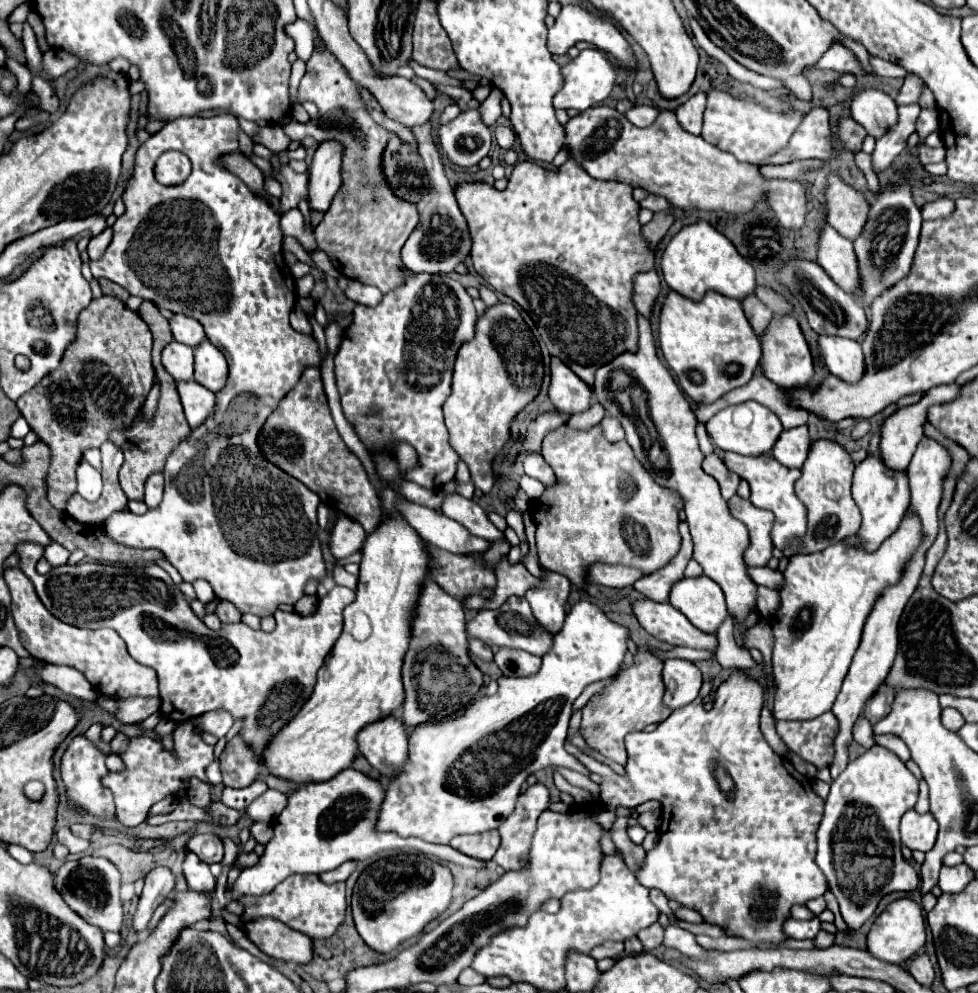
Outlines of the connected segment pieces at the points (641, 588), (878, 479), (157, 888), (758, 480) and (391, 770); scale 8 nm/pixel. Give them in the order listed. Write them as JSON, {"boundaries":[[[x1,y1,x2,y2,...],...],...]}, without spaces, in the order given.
{"boundaries":[[[680,522,680,534,682,534,682,548,674,556,674,560,670,560,660,572,654,572,654,574,644,576,638,582,634,582,634,588,638,592,642,592,644,596,650,596,652,600,656,596,656,602,666,602,668,600,670,588,680,578,684,578,686,564,692,558,692,536,688,532,688,522]],[[880,452,868,454,854,470,854,484,852,484,852,496,862,512,862,526,860,534,848,538,848,544,862,542,868,550,876,550,884,538,888,538,900,524,908,504,910,504,910,484,908,484,908,472,900,472,894,468,888,468,882,460]],[[158,866,146,876,146,884,138,902,138,910,132,918,132,928,136,932,144,932,154,910,174,892,174,876,170,868]],[[726,452,724,456,726,460,726,466,740,474,740,478,748,480,750,484,750,502,756,506,756,508,766,508,770,512,774,512,776,516,776,524,774,524,774,530,772,530,772,542,776,548,784,550,788,546,792,548,802,548,804,546,804,536,806,536,806,508,804,504,800,502,800,498,796,496,796,490,794,490,794,484,796,480,800,478,800,470,794,470,794,468,786,468,782,466,778,460,774,460,772,456,742,456,742,454,736,454,736,452]],[[388,716,378,720,376,724,368,724,358,734,358,746,362,756,380,772,382,778,394,778,408,762,408,732,400,720,400,716]]]}

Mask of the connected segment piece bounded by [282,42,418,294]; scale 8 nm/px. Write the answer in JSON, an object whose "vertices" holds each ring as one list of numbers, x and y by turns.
{"vertices":[[324,42,318,44,306,62,306,74,298,86,298,100,314,102,320,108,320,118,326,120,310,120,306,124,288,120,282,130,290,140,304,140,306,136,314,136,320,144,328,138,336,138,346,146,342,168,344,192,336,194,330,208,326,210,320,222,320,230,316,230,316,244,328,254,332,266,340,274,362,284,372,284,380,288,382,294,386,294,402,284,400,250,418,224,416,206,404,200,396,200,380,176,380,152,384,152,388,132,370,118,368,110,358,98,358,86]]}

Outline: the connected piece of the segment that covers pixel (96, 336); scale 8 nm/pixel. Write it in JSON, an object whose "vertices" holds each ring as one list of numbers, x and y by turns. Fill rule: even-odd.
{"vertices":[[102,296,92,300,88,308,80,312,76,342,64,352,62,364,56,372,50,372,36,388,16,400,22,416,30,428,52,448,52,464,48,470,48,500,50,504,64,512,68,498,76,492,76,468,80,458,90,448,100,448,114,430,128,430,142,410,142,404,154,384,154,368,150,362,152,332,140,320,140,316,128,310,120,300,112,296]]}

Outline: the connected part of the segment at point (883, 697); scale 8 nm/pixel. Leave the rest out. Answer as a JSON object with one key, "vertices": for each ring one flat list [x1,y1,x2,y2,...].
{"vertices":[[880,686,880,690,876,692,876,696,872,700,868,700,868,704,864,708,864,716,870,722,876,722,876,720,884,718,890,712,892,698,894,698,894,690,886,688,886,686]]}

